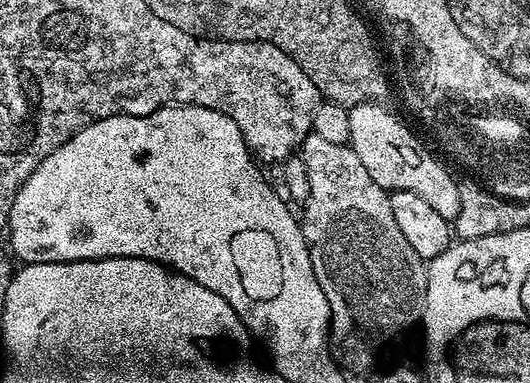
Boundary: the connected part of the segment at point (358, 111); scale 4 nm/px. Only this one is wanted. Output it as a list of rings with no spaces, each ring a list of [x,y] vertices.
[[[377,103],[358,104],[350,109],[350,147],[354,148],[357,158],[361,158],[365,170],[369,170],[369,178],[391,192],[412,192],[425,198],[441,218],[453,222],[457,218],[457,210],[461,210],[456,177],[451,177],[443,169],[443,160],[438,155],[431,156],[430,150],[393,113],[383,108],[386,107],[382,103]]]

